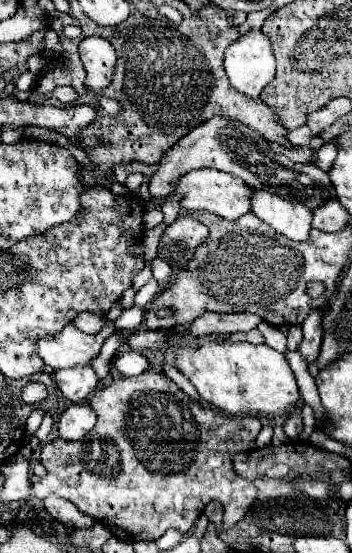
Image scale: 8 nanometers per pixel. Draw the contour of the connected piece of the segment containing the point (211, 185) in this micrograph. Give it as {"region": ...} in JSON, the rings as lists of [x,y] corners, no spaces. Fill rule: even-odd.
{"region":[[[192,170],[178,180],[174,192],[184,194],[184,198],[180,200],[182,208],[186,208],[190,212],[192,210],[208,210],[216,216],[222,216],[224,220],[238,220],[240,216],[248,214],[250,206],[252,206],[250,200],[254,194],[254,190],[248,184],[244,184],[240,178],[234,178],[220,170]]]}

